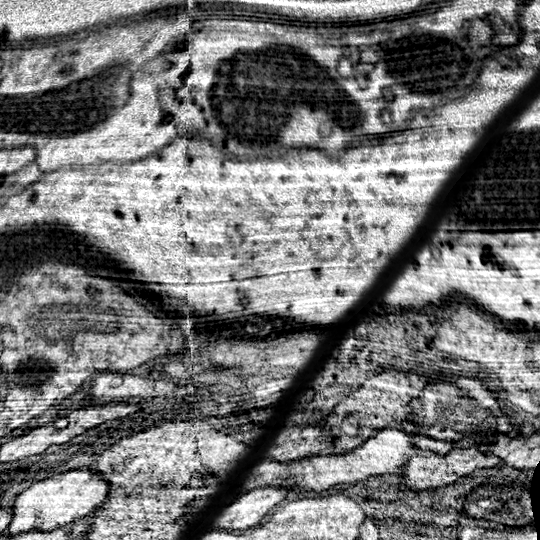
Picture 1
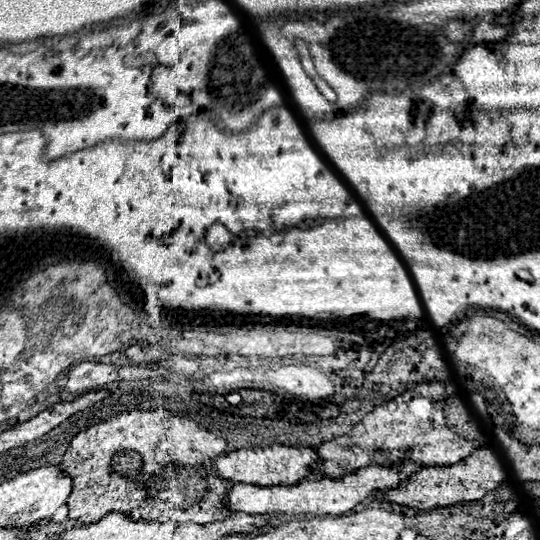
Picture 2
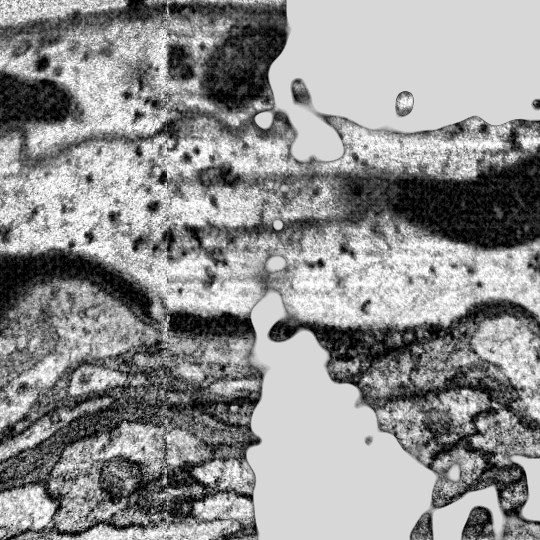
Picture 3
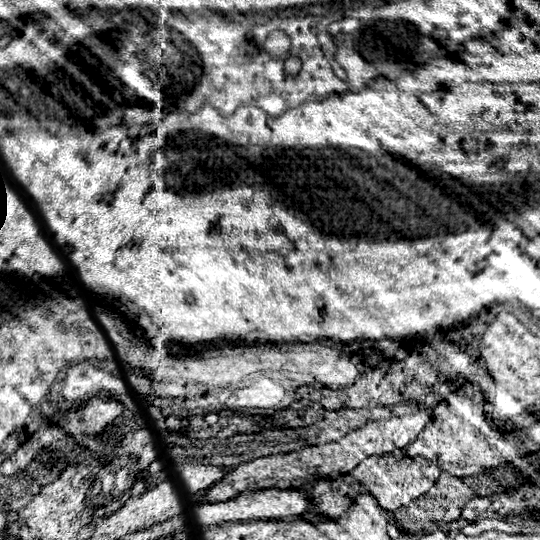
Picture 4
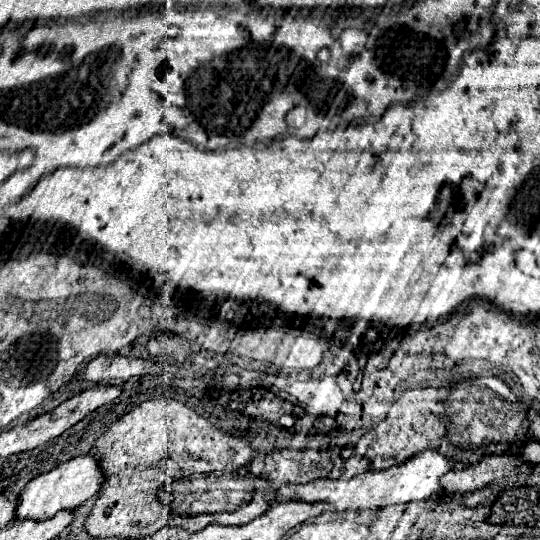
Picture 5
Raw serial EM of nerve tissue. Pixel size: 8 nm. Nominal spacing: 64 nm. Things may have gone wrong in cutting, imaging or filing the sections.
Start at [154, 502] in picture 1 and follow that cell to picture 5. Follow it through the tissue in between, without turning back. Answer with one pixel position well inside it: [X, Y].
[131, 452]

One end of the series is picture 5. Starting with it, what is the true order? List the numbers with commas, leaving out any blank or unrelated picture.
5, 1, 2, 3, 4

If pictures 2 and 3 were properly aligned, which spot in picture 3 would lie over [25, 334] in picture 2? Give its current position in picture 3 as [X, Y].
[30, 332]

